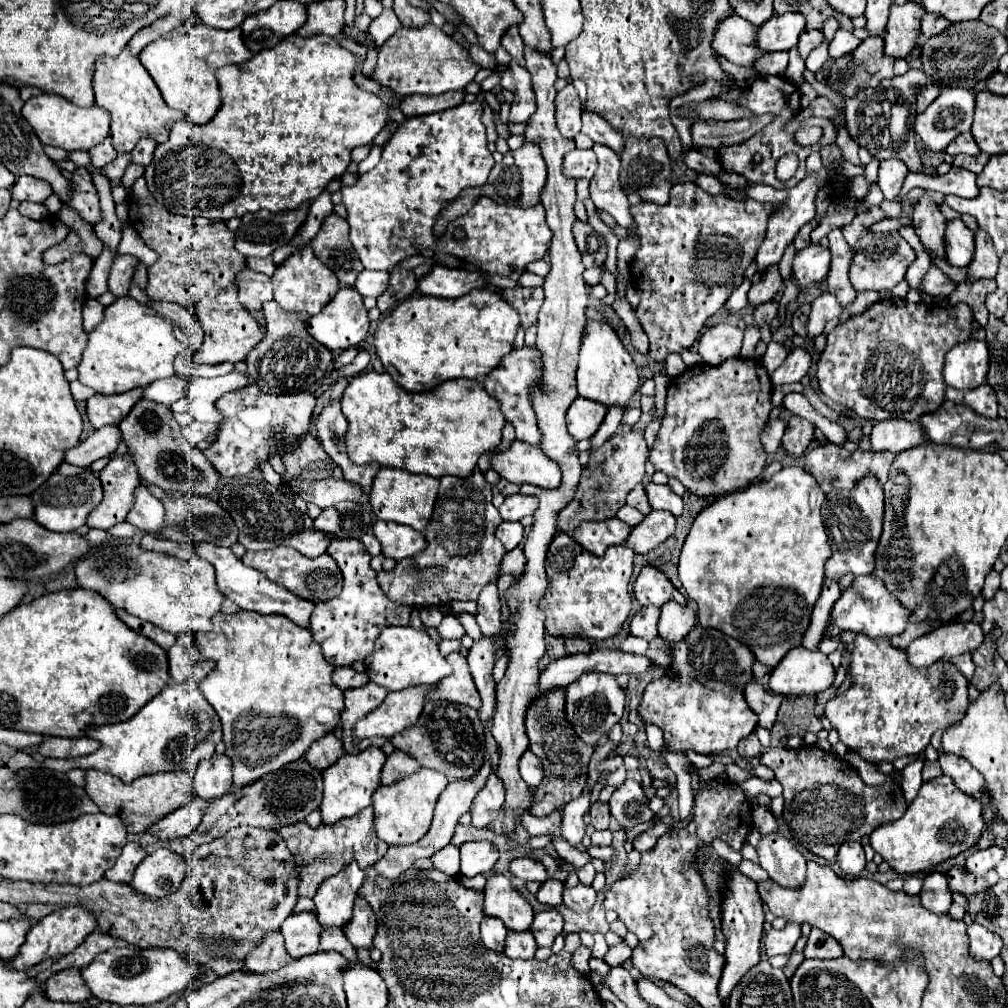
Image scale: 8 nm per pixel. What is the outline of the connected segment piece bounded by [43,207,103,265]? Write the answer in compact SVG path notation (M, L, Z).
M63 207L57 217L71 227L71 233L63 243L49 247L43 255L43 261L47 261L47 265L57 265L77 253L83 253L95 261L103 251L103 243L95 237L93 227L87 221L83 221L73 209L67 207Z

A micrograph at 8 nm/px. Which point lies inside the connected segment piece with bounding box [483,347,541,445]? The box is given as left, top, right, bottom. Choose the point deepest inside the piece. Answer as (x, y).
(509, 383)

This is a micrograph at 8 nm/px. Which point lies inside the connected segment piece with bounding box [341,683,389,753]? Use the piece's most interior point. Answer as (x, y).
(358, 702)

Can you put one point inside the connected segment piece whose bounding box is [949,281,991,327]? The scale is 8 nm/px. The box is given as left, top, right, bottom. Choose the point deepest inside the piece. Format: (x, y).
(973, 294)

